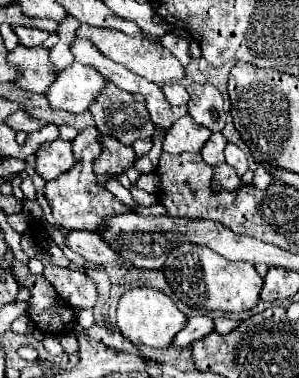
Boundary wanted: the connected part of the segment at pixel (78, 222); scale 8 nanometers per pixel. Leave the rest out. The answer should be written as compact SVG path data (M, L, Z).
M89 163L73 165L69 171L61 173L61 177L47 181L45 197L49 201L55 221L65 229L85 229L85 231L97 233L97 229L101 229L101 221L105 221L105 217L113 217L117 213L131 211L115 195L105 191L101 185L97 185L97 181L93 179L93 167Z

